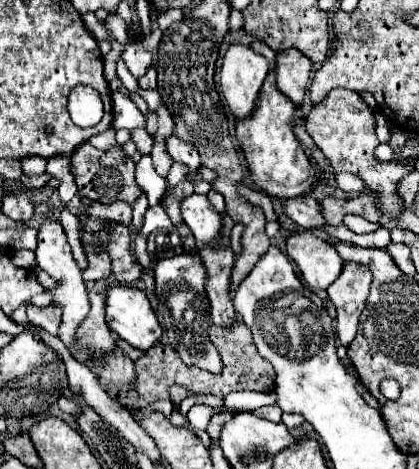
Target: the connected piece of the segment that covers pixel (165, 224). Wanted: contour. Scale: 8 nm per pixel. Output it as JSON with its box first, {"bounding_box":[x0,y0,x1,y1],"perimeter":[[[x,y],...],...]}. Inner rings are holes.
{"bounding_box":[141,204,171,240],"perimeter":[[[157,204],[157,206],[149,206],[145,212],[145,224],[141,228],[141,238],[147,240],[151,232],[157,230],[169,230],[171,228],[171,220],[167,216],[167,212]]]}

